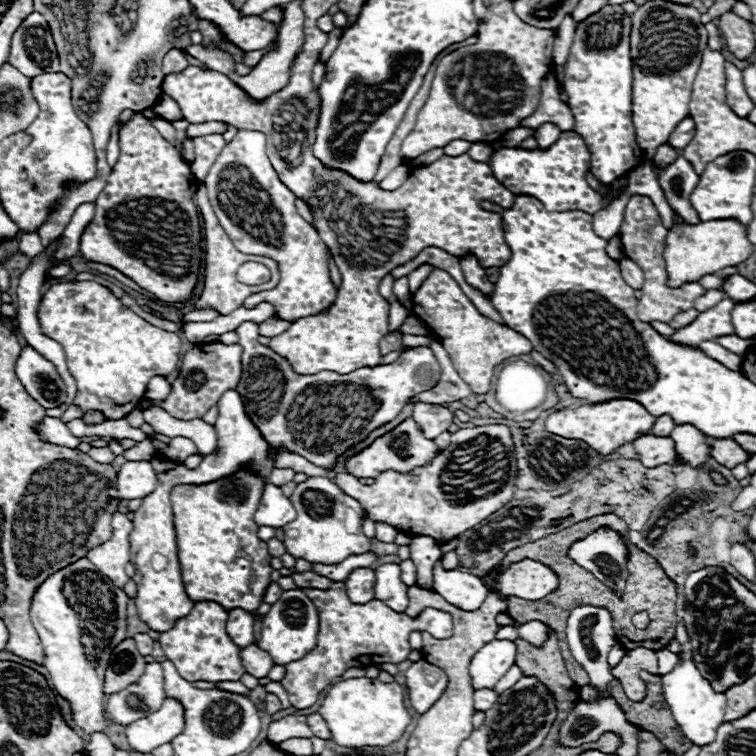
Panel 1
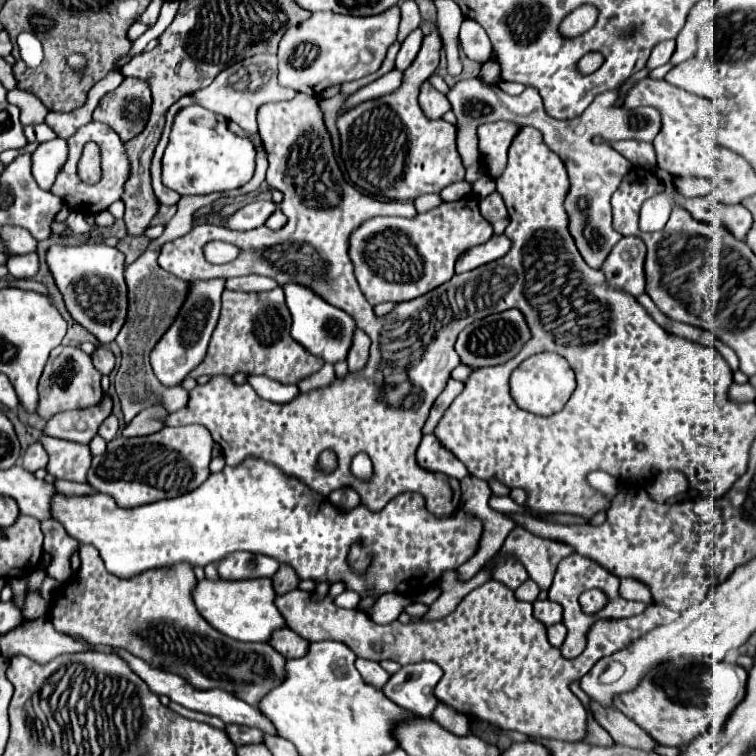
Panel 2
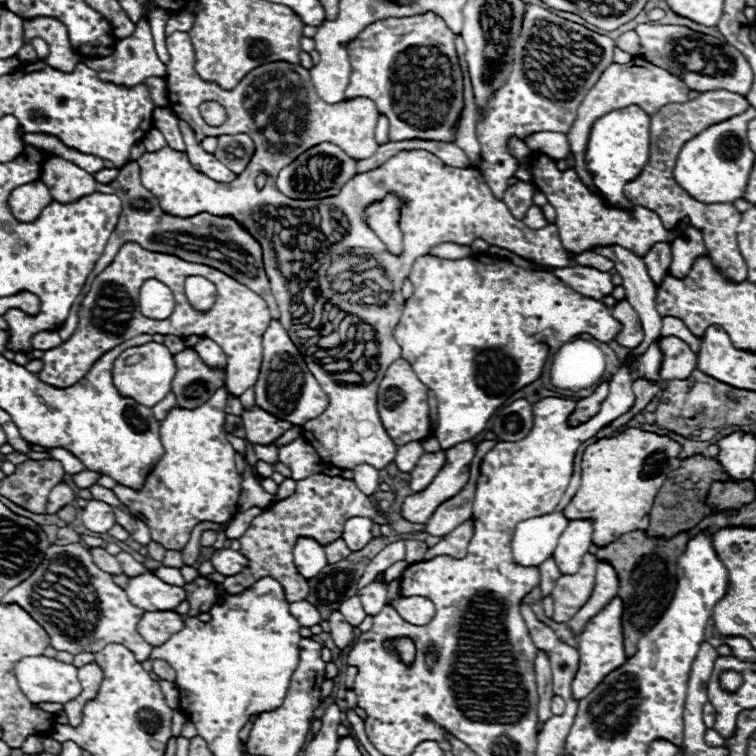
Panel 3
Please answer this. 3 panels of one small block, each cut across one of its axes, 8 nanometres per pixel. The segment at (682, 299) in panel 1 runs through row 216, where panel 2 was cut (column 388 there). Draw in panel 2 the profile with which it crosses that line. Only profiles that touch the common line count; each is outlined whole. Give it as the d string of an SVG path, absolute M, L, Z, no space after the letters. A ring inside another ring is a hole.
M492 580L474 588L452 614L432 622L410 620L408 624L400 624L394 620L380 626L362 610L338 608L330 596L322 602L314 602L310 592L302 590L276 596L274 602L284 616L286 626L308 642L336 640L352 648L358 658L376 662L394 660L402 666L422 660L436 662L444 670L436 694L440 702L504 730L540 734L556 740L584 740L588 736L586 708L570 692L568 684L582 678L600 658L610 656L650 630L676 620L676 612L652 604L640 616L596 622L588 632L586 650L578 658L566 660L560 656L558 648L550 646L546 626L540 626L532 616L532 604L516 600L512 590Z

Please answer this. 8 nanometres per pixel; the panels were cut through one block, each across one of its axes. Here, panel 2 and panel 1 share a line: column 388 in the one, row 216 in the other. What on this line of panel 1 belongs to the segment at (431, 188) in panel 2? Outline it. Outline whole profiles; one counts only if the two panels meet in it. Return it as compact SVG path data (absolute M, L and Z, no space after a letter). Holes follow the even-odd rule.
M138 114L120 130L120 158L108 176L108 184L96 198L96 214L92 222L84 228L80 236L80 254L86 260L100 262L120 270L124 276L132 278L138 286L152 292L156 298L184 308L192 302L194 288L198 284L200 262L202 262L202 228L198 208L194 204L194 194L198 190L198 180L192 176L190 166L182 162L178 150L158 136L158 130Z

